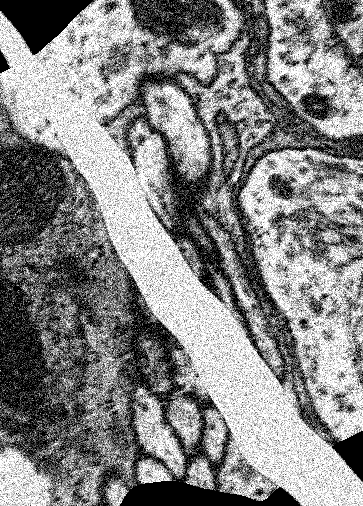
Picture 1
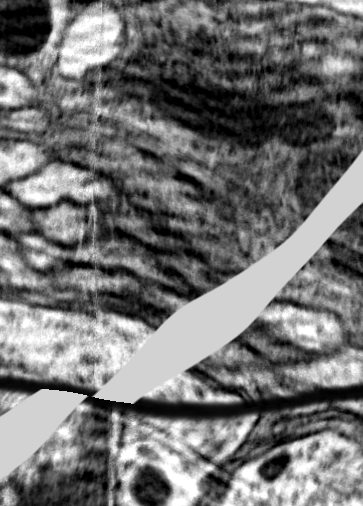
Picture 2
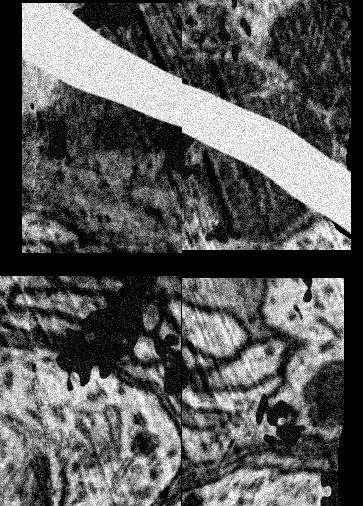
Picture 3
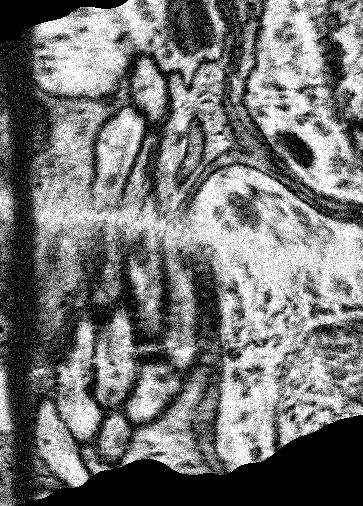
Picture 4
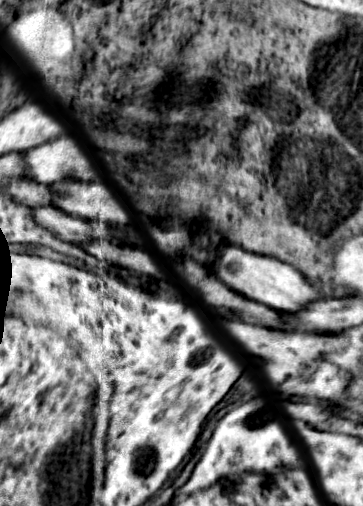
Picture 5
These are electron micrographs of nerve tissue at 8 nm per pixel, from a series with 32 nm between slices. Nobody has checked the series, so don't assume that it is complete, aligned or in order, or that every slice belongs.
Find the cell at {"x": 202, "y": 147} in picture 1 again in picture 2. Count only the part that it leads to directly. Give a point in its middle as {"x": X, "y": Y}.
{"x": 352, "y": 368}

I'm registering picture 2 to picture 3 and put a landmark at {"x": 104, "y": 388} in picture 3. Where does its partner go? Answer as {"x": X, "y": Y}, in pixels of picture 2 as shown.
{"x": 183, "y": 388}

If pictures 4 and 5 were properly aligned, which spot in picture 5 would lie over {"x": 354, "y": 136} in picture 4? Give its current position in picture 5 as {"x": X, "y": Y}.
{"x": 257, "y": 475}

